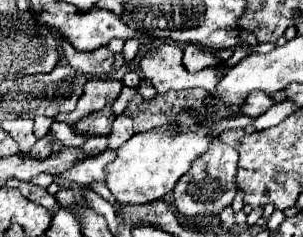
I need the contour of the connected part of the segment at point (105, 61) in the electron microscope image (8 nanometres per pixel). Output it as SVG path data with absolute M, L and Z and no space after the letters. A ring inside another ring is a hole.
M63 42L63 50L69 64L77 72L91 74L91 76L105 76L115 72L115 66L113 66L115 56L109 48L99 48L95 52L77 52L69 42Z

